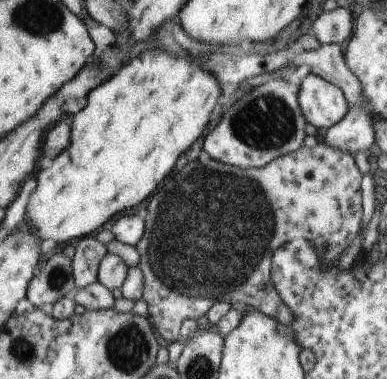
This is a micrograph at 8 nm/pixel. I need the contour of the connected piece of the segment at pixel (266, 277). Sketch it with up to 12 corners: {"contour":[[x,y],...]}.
{"contour":[[350,154],[195,158],[136,247],[162,342],[216,301],[291,324],[273,254],[359,232]]}

